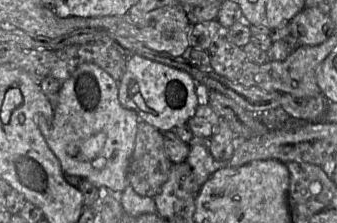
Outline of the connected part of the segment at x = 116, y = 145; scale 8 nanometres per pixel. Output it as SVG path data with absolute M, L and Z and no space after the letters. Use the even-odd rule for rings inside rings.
M92 63L79 65L73 74L61 83L58 101L53 109L48 145L60 161L62 171L77 175L94 183L100 189L120 194L128 183L127 174L135 146L139 117L133 110L124 108L118 99L118 82L107 72Z

